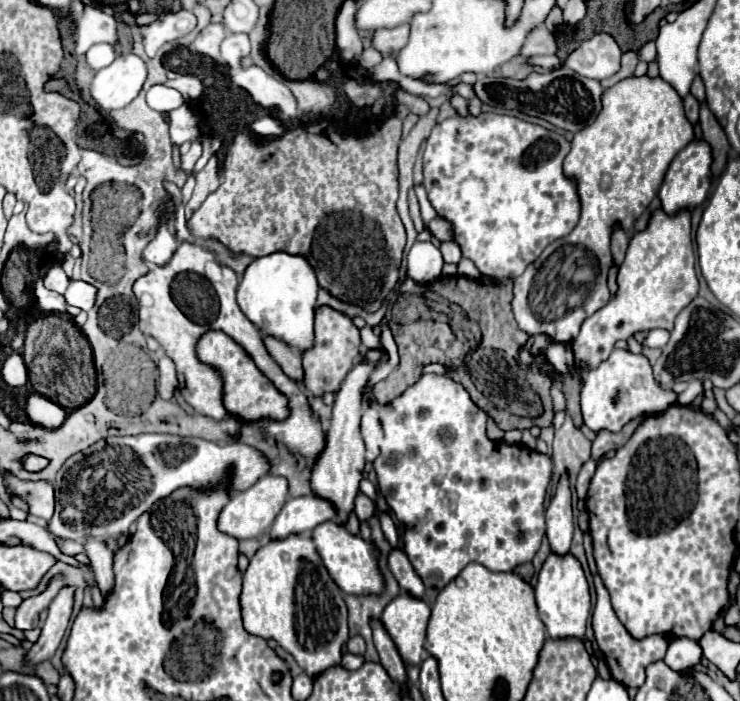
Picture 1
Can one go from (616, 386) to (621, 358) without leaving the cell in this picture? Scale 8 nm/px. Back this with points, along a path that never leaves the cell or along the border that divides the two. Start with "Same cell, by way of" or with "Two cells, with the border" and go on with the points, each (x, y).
Same cell, by way of (620, 372)

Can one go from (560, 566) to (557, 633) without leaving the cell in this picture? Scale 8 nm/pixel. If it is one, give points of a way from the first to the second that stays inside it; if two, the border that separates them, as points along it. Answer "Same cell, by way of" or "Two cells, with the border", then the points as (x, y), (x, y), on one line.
Same cell, by way of (554, 626)

